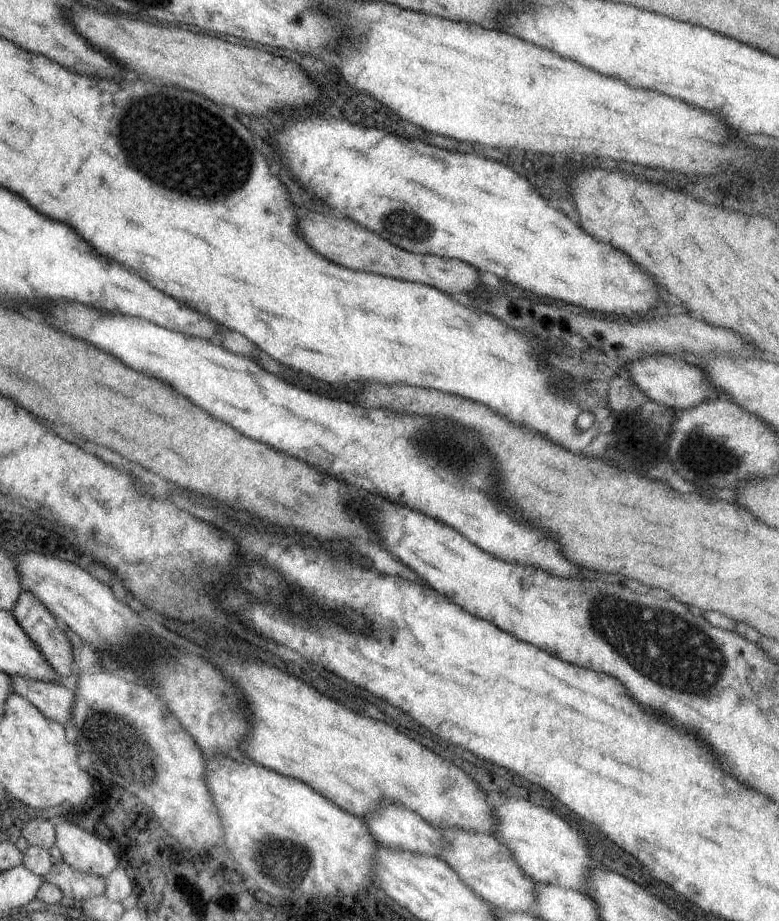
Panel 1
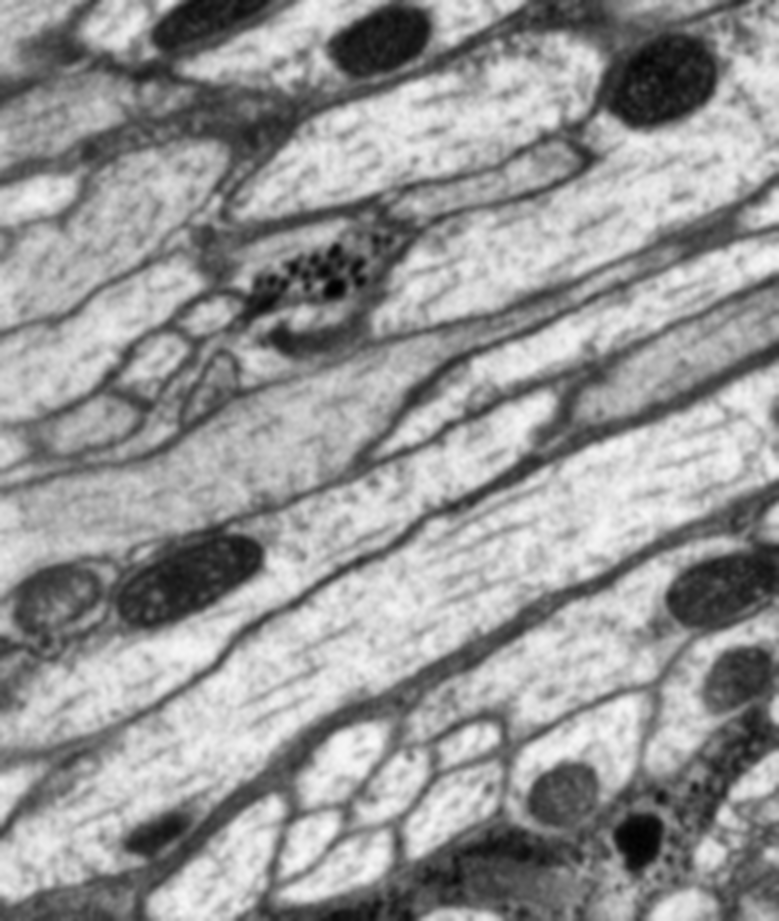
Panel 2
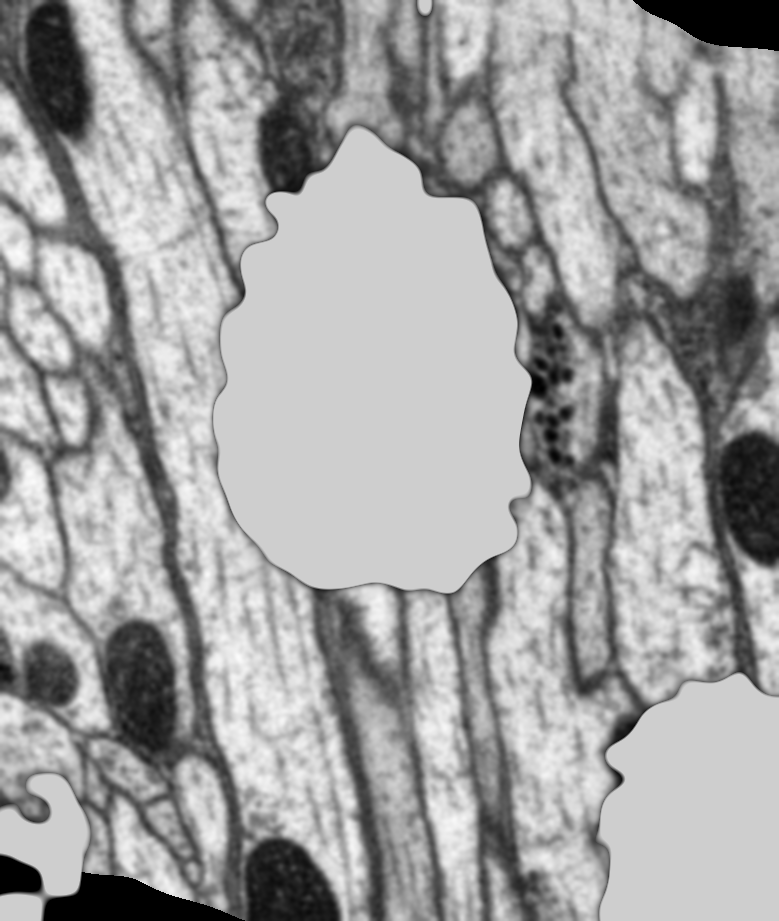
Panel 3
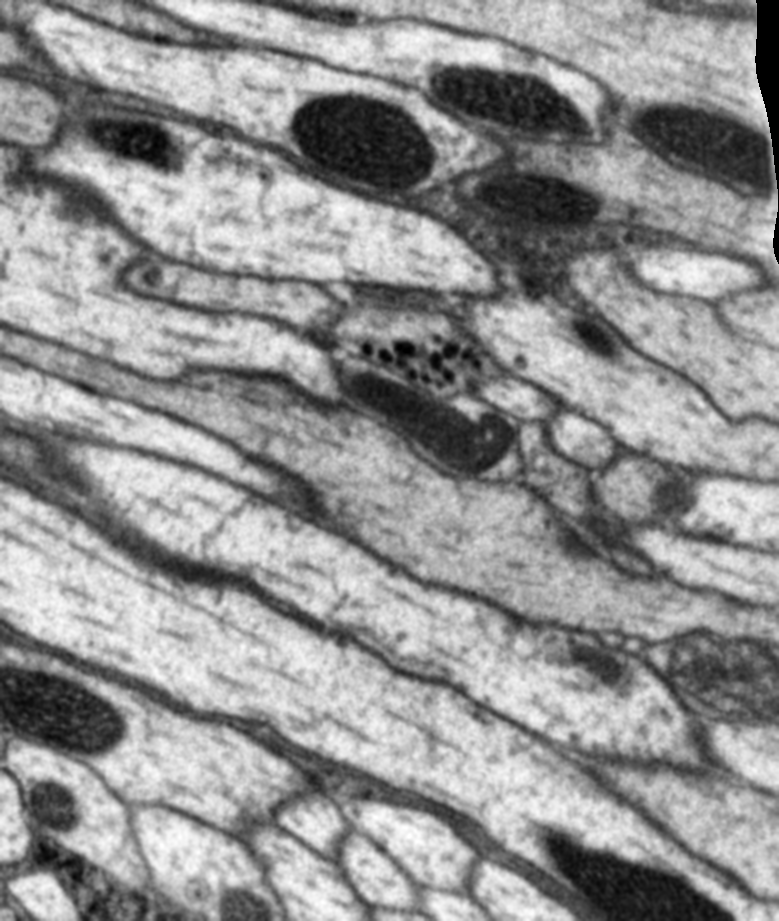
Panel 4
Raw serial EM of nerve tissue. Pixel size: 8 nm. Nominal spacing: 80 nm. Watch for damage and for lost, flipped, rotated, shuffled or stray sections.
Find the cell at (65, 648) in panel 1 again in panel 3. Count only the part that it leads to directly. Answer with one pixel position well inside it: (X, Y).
(122, 767)

